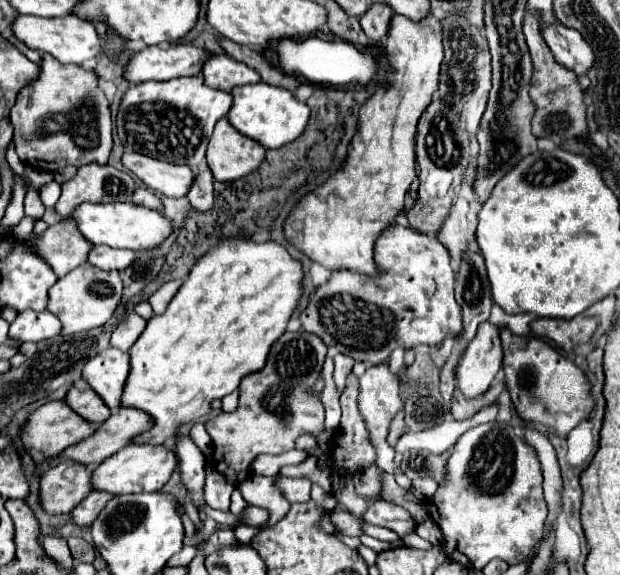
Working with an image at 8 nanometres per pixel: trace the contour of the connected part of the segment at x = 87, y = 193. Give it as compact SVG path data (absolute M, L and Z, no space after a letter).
M89 164L79 168L75 178L63 184L55 210L61 218L67 218L81 202L131 202L135 188L137 184L131 174L115 170L109 164Z

